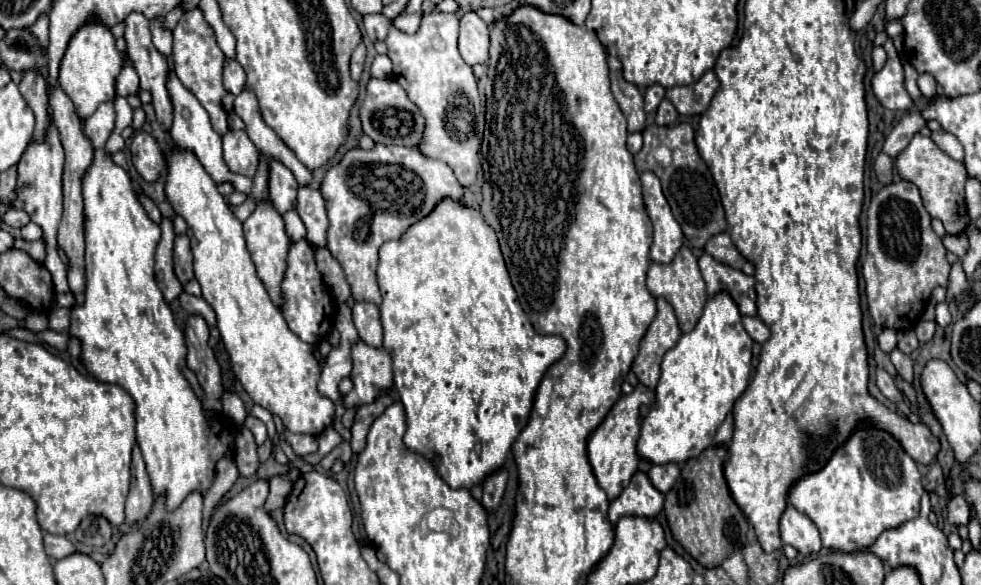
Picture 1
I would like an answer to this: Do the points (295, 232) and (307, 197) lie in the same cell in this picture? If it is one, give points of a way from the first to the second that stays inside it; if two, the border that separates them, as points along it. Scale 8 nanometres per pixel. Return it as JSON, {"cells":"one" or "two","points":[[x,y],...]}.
{"cells":"two","points":[[295,208],[298,210],[298,215],[300,215],[300,219],[302,219],[304,225],[306,226],[307,240]]}

